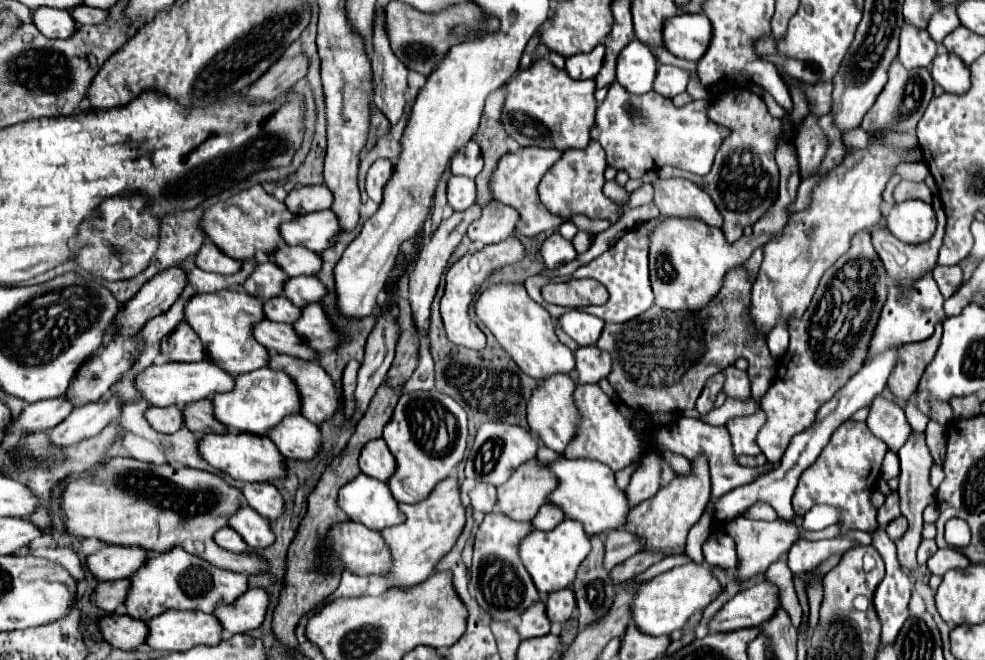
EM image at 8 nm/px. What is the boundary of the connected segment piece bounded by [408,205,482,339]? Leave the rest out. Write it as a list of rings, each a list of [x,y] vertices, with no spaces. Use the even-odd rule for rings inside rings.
[[[472,205],[472,209],[466,209],[462,213],[452,213],[448,219],[444,219],[440,223],[440,227],[436,229],[436,233],[430,239],[424,241],[424,245],[422,245],[422,249],[418,253],[418,259],[414,263],[414,269],[410,271],[410,289],[408,289],[410,291],[410,305],[412,305],[412,319],[414,319],[414,325],[418,329],[418,339],[420,339],[420,335],[430,325],[430,303],[432,303],[432,299],[436,295],[436,289],[438,289],[440,277],[442,277],[442,273],[446,269],[446,263],[448,263],[452,251],[458,247],[458,243],[466,235],[468,225],[476,217],[480,217],[480,213],[482,213],[482,209],[478,205]]]

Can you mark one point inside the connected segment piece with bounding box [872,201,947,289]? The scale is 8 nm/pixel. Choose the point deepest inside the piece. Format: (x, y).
(905, 264)

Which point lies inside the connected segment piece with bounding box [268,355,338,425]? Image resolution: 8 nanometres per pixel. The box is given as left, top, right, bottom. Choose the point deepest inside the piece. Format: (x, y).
(318, 400)

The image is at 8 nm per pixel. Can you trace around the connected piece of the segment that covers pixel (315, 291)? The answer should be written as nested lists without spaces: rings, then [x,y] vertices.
[[[300,275],[300,277],[290,277],[284,283],[284,291],[282,291],[296,307],[304,307],[308,303],[320,301],[326,295],[324,285],[312,277],[312,275]]]

